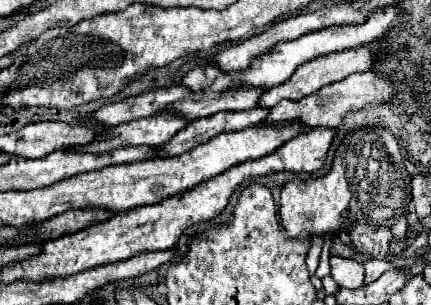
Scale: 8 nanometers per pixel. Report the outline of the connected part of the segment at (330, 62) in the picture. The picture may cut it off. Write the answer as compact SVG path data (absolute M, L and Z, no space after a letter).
M359 47L359 49L345 49L345 51L337 51L333 55L323 55L323 57L317 57L317 59L311 59L307 63L303 63L301 67L297 67L297 71L281 85L265 91L261 97L259 97L259 107L263 109L271 109L275 107L281 99L291 99L291 101L299 101L315 91L319 91L321 87L325 85L331 85L331 83L337 83L341 79L345 79L347 75L351 73L357 73L357 71L369 71L373 67L373 53L375 51L369 51L367 47Z

